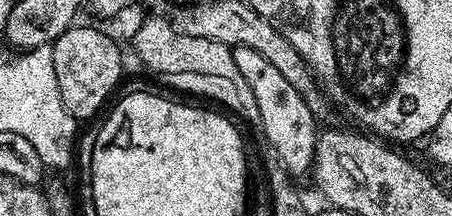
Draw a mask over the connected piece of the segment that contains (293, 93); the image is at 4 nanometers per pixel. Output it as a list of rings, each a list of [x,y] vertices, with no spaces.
[[[245,46],[232,47],[234,64],[238,72],[246,76],[246,84],[250,84],[250,92],[254,92],[254,100],[258,100],[258,112],[261,113],[259,129],[264,130],[268,142],[272,145],[275,157],[283,164],[284,169],[293,176],[308,174],[312,161],[316,159],[316,140],[318,137],[317,119],[311,108],[304,103],[304,98],[292,85],[262,56],[262,52],[254,52],[254,48]]]

